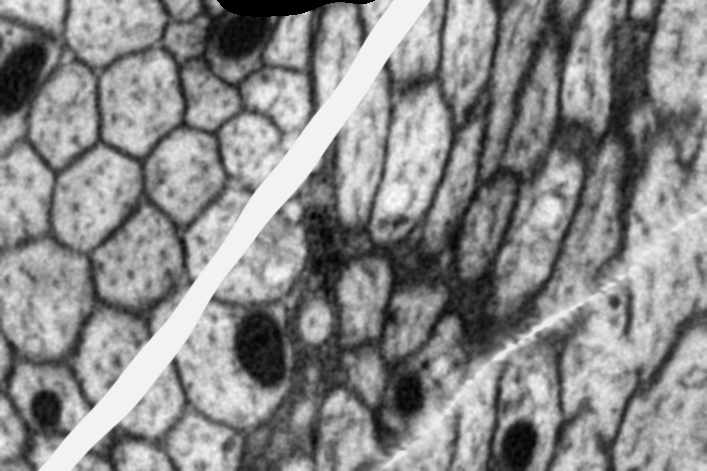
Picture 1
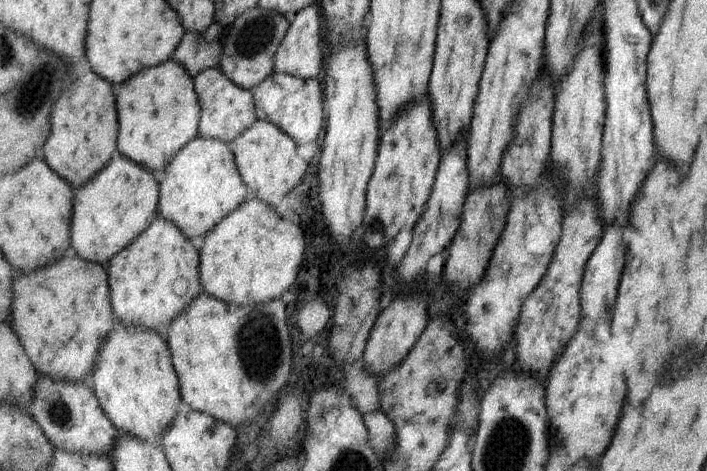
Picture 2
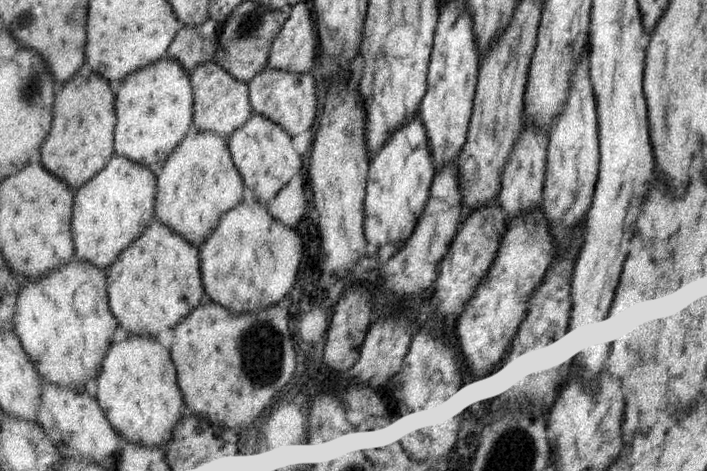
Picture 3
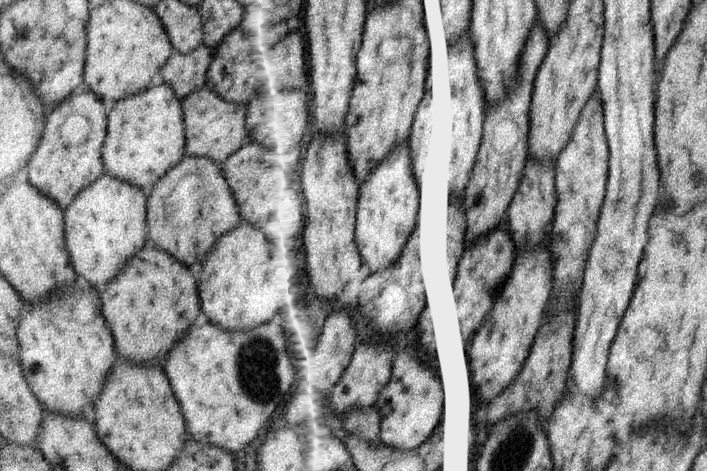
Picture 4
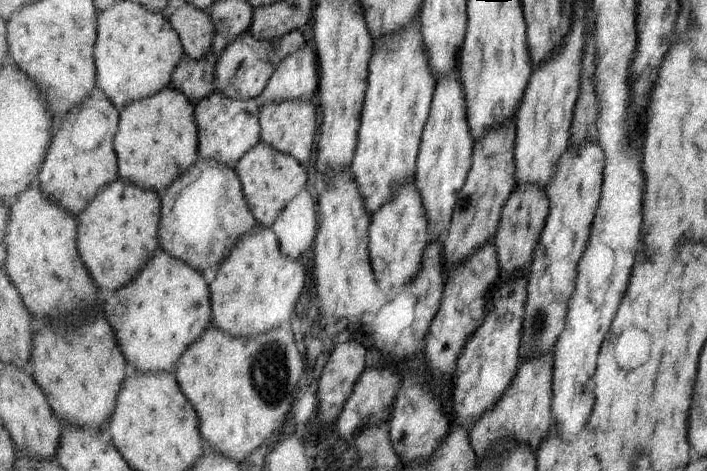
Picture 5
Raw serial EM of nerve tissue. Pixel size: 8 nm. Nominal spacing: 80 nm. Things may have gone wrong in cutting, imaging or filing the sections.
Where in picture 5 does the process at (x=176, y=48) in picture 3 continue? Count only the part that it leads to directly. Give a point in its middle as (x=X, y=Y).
(x=197, y=78)

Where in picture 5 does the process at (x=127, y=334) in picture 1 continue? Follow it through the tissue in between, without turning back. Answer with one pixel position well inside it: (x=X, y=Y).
(x=158, y=432)

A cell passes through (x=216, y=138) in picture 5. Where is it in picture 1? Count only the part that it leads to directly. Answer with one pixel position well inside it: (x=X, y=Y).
(x=213, y=103)

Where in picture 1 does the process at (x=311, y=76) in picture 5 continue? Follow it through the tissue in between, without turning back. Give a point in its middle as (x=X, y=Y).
(x=292, y=48)

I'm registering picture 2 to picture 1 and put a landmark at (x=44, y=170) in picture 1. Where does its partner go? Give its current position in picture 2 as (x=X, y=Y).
(x=59, y=175)

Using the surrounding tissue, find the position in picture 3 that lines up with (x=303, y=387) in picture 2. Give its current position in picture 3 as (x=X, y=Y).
(x=301, y=381)

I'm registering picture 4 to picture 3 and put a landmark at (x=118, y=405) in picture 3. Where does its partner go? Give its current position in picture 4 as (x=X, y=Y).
(x=112, y=417)

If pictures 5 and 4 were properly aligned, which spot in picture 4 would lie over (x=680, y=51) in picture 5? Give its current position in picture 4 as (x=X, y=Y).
(x=690, y=46)

